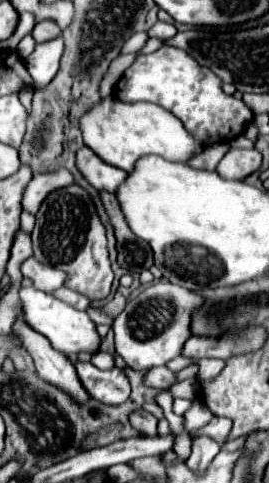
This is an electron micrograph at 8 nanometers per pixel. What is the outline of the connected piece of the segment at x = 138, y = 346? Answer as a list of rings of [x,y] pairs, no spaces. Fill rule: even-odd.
[[[157,282],[139,292],[135,298],[127,300],[123,312],[113,320],[113,332],[115,332],[115,350],[117,354],[129,364],[133,370],[149,370],[155,366],[163,366],[169,360],[177,358],[183,350],[183,344],[191,338],[191,320],[195,310],[203,306],[205,298],[171,282]]]

